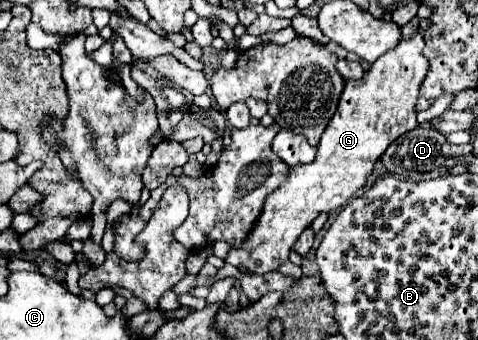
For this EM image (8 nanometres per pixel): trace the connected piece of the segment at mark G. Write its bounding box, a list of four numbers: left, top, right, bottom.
[224,33,428,275]

